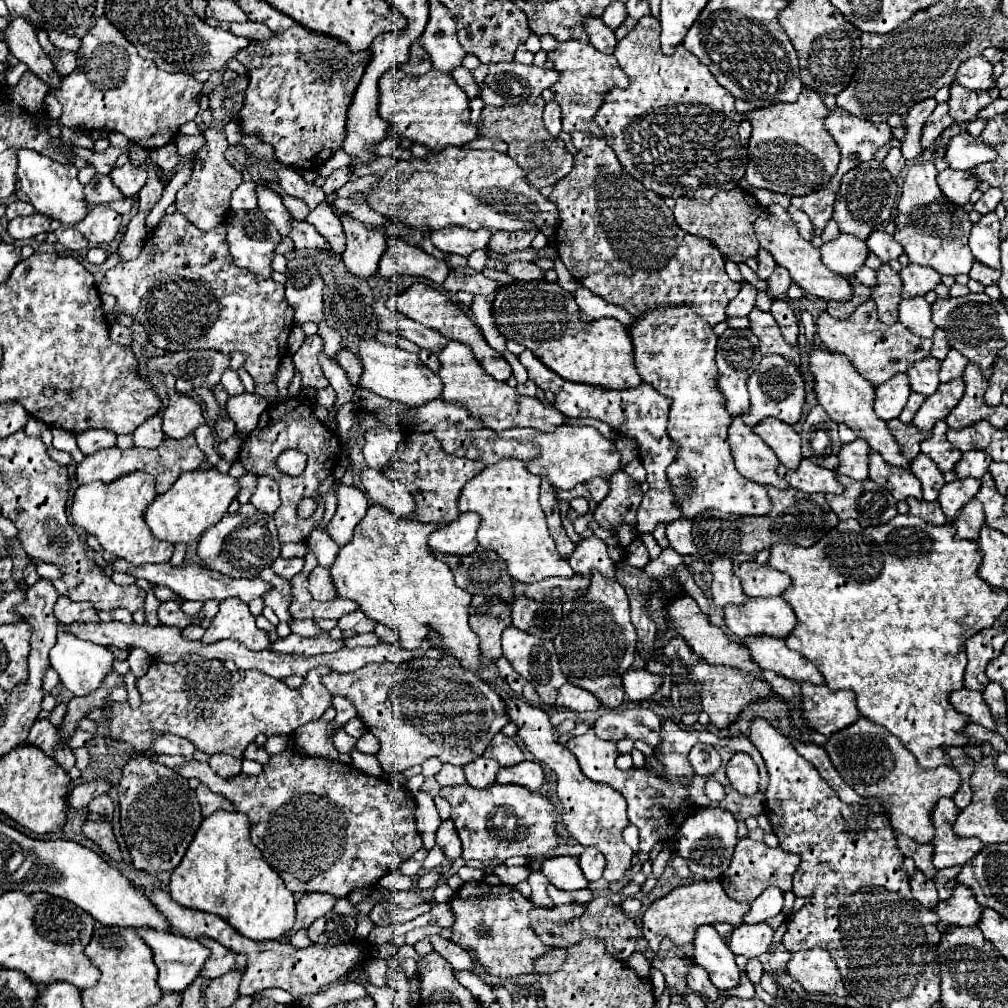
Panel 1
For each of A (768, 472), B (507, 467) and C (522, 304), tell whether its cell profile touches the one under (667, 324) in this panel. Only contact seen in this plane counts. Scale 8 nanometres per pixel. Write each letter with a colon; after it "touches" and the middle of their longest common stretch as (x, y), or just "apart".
A: touches (734, 460)
B: apart
C: touches (634, 357)

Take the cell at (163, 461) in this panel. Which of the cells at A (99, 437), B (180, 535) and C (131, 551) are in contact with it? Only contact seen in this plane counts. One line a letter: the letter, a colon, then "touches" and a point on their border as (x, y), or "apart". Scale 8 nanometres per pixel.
A: touches (100, 449)
B: touches (177, 479)
C: touches (125, 475)

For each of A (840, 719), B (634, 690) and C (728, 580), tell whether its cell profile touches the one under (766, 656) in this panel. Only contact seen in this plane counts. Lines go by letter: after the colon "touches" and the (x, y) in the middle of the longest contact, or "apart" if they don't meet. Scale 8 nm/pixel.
A: touches (812, 683)
B: apart
C: apart

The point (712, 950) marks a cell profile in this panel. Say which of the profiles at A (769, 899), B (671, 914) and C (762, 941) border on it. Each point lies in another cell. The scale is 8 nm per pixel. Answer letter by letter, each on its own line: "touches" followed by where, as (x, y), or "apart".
A: apart
B: touches (697, 929)
C: touches (730, 949)

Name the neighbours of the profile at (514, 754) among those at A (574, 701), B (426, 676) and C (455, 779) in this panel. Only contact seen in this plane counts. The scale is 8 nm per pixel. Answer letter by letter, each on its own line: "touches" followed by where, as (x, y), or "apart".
A: apart
B: touches (490, 741)
C: apart

